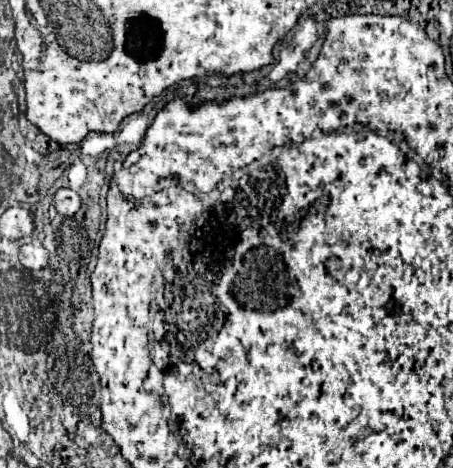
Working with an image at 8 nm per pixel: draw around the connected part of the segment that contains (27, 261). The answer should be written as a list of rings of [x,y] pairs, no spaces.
[[[30,241],[20,247],[20,263],[26,269],[42,269],[48,265],[48,251],[40,241]]]

